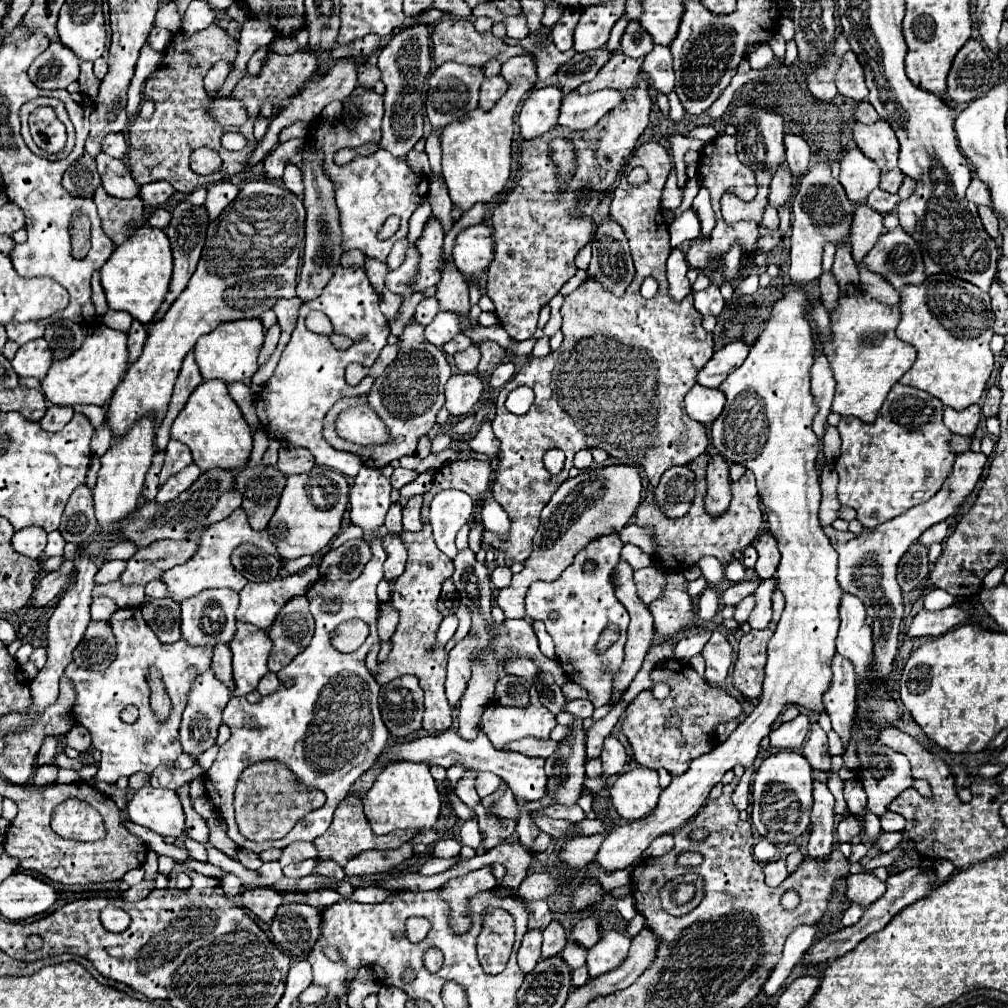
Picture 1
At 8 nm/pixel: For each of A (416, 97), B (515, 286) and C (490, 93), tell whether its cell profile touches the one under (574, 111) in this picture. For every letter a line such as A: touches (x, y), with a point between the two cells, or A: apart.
A: apart
B: touches (603, 115)
C: apart

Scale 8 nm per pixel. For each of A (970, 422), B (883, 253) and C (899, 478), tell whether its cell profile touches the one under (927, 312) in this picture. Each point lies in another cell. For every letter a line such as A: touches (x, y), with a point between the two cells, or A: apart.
A: touches (962, 408)
B: touches (914, 284)
C: touches (924, 391)

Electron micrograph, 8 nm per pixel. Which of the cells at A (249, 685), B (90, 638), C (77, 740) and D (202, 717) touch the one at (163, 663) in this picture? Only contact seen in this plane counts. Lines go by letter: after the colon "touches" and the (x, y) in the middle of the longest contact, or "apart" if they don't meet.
A: apart
B: touches (112, 660)
C: touches (87, 730)
D: touches (185, 707)

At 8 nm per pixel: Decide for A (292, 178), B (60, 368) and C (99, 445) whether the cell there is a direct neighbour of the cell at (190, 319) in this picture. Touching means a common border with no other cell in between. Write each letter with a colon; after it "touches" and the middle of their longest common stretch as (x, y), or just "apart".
A: touches (292, 192)
B: touches (117, 385)
C: touches (110, 430)

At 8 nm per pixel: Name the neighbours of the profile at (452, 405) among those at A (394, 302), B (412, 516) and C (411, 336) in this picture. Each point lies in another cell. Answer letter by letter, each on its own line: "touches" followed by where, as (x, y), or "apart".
A: apart
B: apart
C: touches (444, 390)

